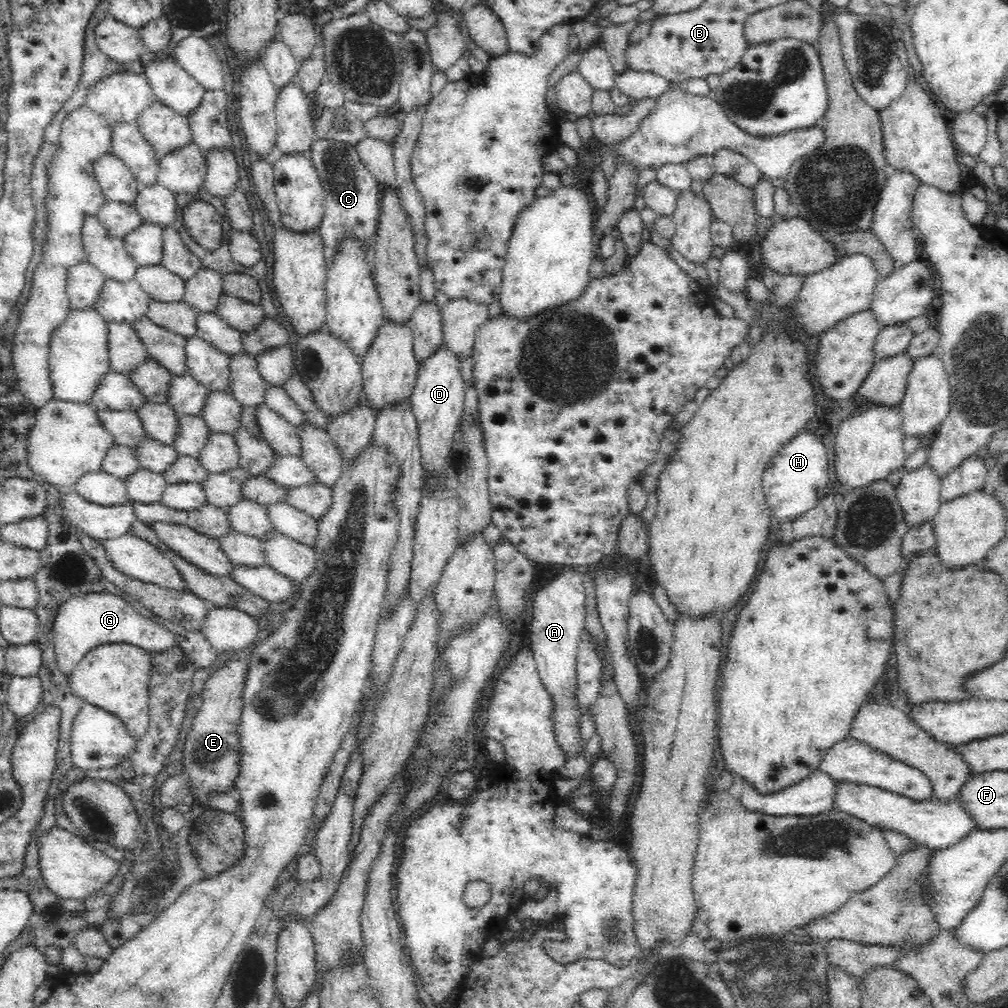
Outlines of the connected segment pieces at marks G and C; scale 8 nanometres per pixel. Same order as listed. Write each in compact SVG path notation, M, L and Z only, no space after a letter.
M90 592L74 596L61 604L53 626L54 647L58 668L68 677L82 657L102 644L125 643L146 652L166 652L176 647L174 636L165 628L141 616L132 602L106 592Z
M316 140L310 153L311 162L318 172L325 194L325 213L317 229L324 250L325 268L341 252L347 239L356 239L364 251L370 278L374 280L376 261L373 256L377 242L378 224L380 224L380 198L383 189L374 181L374 177L360 163L356 148L332 140Z

